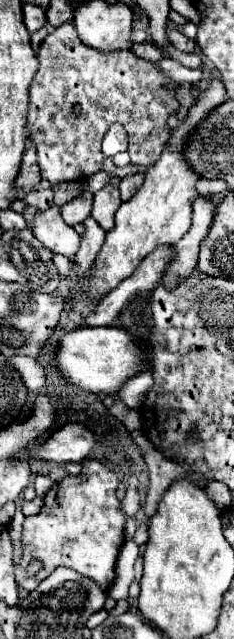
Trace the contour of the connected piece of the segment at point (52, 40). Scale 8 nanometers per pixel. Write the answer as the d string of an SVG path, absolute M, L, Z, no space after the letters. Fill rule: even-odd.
M65 23L57 27L53 33L47 35L39 49L39 71L35 73L35 79L31 83L29 93L29 129L31 129L31 141L37 147L41 177L47 179L51 185L63 183L63 181L85 181L99 169L103 169L103 153L101 153L101 139L105 131L109 131L111 123L119 121L129 136L127 152L130 163L133 165L145 165L151 167L161 157L161 151L171 135L167 127L167 119L177 113L179 99L175 97L175 91L181 87L181 83L173 83L161 71L155 63L145 61L137 57L133 51L113 51L109 57L105 53L93 51L85 43L81 43L73 23ZM81 107L79 113L73 109Z

